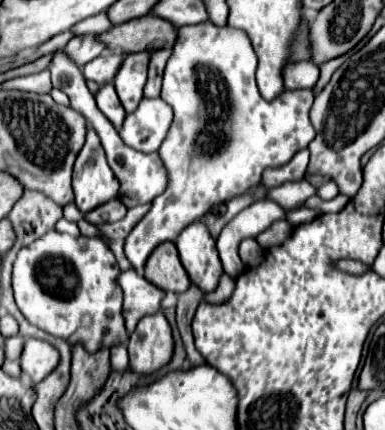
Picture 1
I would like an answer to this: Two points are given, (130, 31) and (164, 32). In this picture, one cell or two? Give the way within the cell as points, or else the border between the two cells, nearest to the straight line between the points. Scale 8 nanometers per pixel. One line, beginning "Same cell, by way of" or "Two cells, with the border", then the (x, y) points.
Same cell, by way of (147, 38)

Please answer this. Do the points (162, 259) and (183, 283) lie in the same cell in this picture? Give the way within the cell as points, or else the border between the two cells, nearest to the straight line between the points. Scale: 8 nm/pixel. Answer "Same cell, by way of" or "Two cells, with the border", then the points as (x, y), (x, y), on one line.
Same cell, by way of (172, 274)

